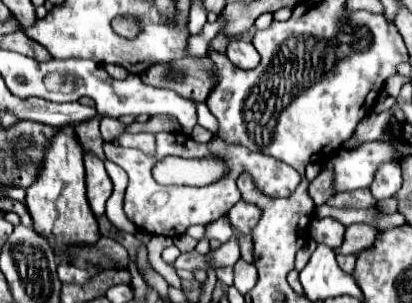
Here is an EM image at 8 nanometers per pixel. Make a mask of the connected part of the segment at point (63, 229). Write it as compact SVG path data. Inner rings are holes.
M63 126L59 134L53 136L51 146L45 154L43 168L37 182L27 190L27 210L35 222L35 232L55 246L71 246L71 242L97 242L101 238L97 220L85 198L85 168L83 150L75 138L73 126Z

